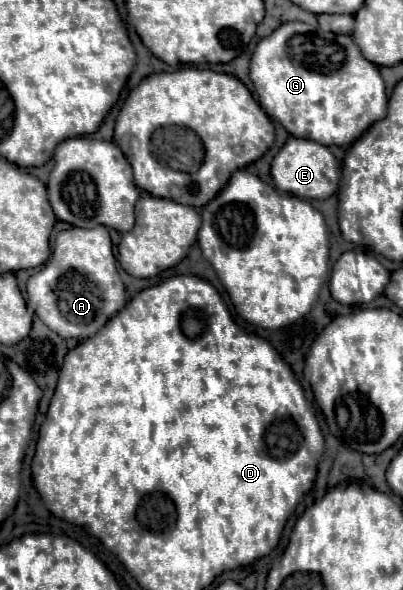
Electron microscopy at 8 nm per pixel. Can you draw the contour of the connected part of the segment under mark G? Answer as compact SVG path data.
M285 22L271 36L263 38L253 52L249 76L259 96L259 104L269 118L281 122L291 136L315 140L323 146L349 146L373 122L387 116L387 92L379 66L363 58L351 36L327 34L305 22Z

